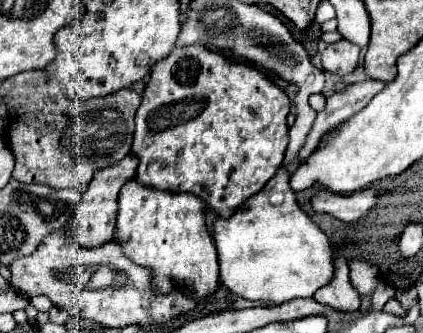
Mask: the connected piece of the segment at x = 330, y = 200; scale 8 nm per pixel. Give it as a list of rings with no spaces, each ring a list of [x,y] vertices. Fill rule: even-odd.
[[[317,190],[313,196],[313,208],[317,212],[327,212],[343,222],[357,222],[361,220],[377,200],[377,190],[365,190],[365,194],[351,194],[339,196],[327,190]]]

